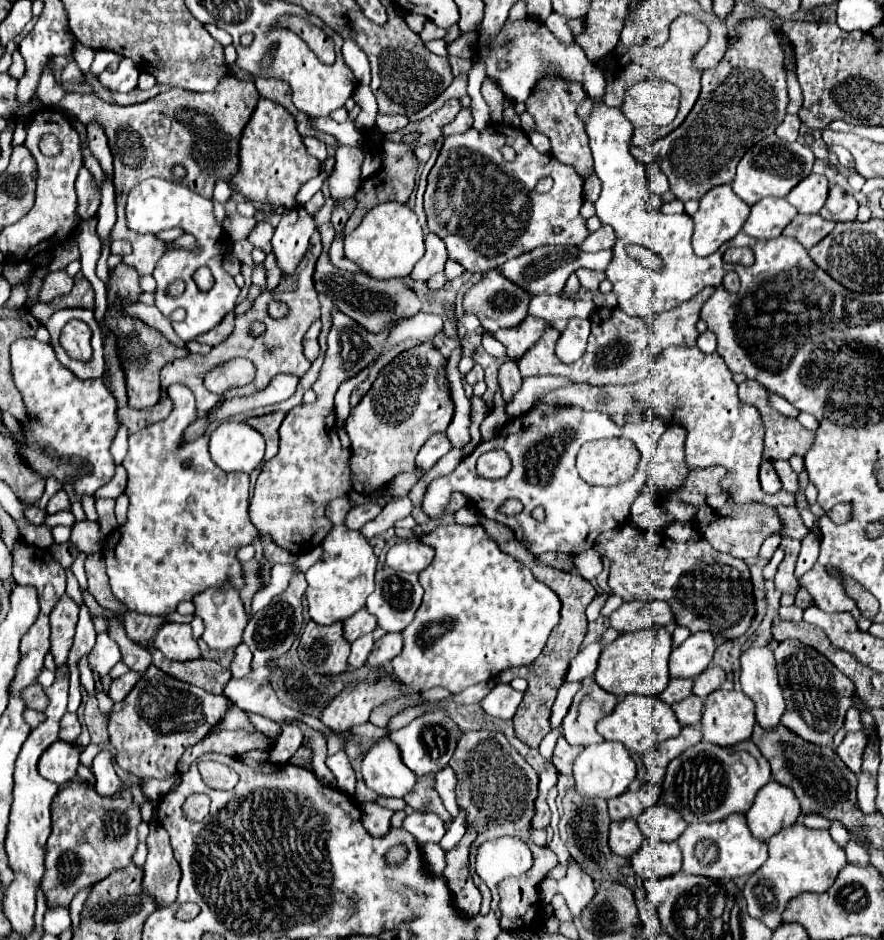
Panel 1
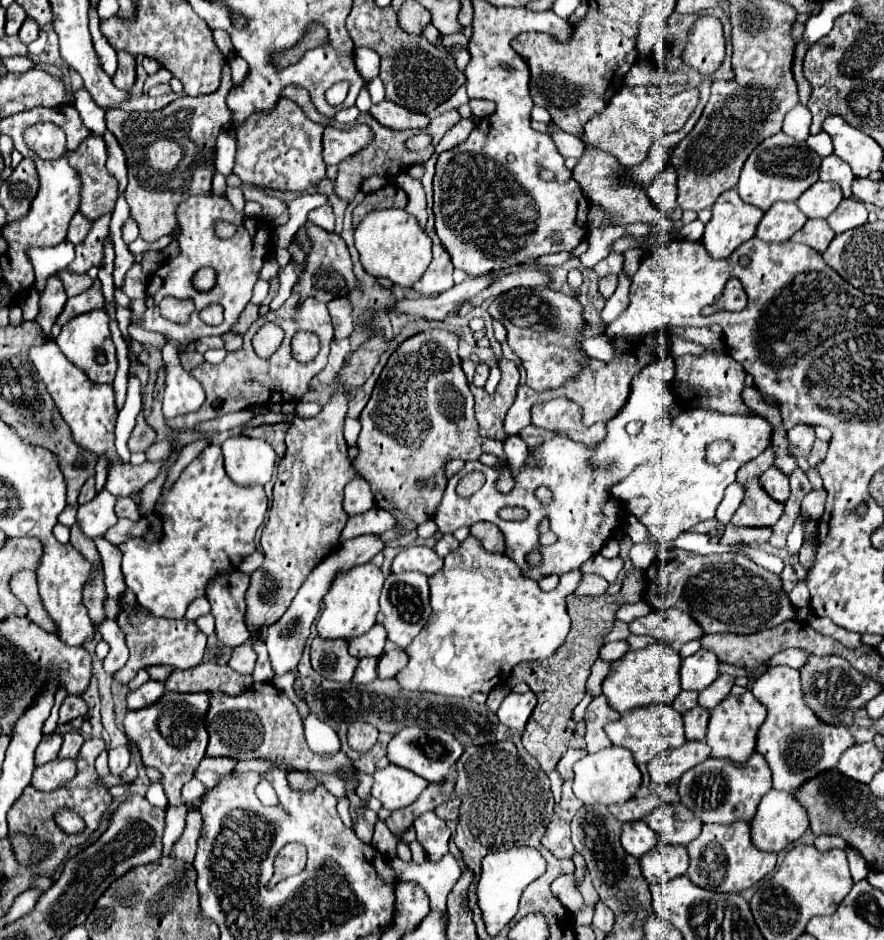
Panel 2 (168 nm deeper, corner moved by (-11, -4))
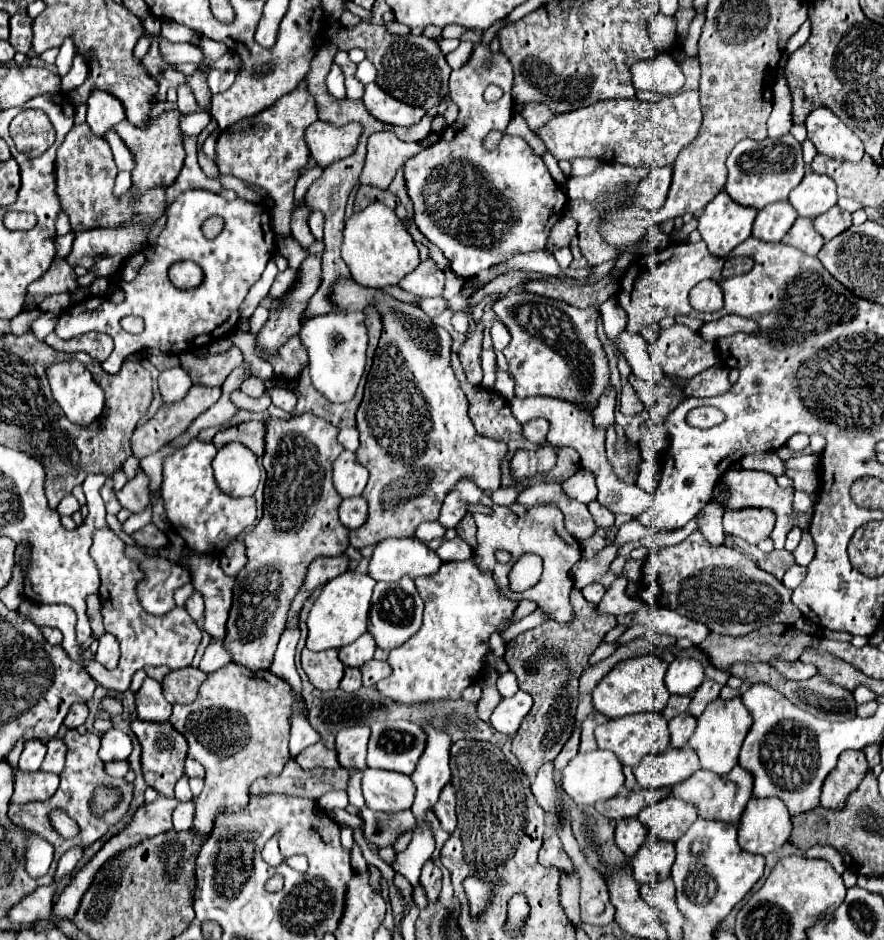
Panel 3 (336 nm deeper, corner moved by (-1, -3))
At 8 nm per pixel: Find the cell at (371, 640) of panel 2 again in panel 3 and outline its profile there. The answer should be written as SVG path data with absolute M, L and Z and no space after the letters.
M364 632L358 640L354 640L352 644L340 648L340 660L346 666L358 666L360 668L368 660L372 660L374 650L376 650L376 642L374 642L372 634Z

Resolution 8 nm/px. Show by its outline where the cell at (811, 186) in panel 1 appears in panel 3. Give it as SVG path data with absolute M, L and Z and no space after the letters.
M816 172L806 174L802 184L796 186L788 196L788 202L796 208L798 216L806 218L820 216L822 212L832 208L836 200L836 184L828 176Z

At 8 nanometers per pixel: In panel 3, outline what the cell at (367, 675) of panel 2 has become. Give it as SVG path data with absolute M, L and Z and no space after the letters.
M346 668L346 672L344 672L344 678L340 680L340 688L344 690L344 692L354 692L354 690L358 690L362 686L362 672L360 672L360 668Z

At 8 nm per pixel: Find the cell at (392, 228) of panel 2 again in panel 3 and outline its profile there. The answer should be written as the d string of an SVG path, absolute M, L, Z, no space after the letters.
M372 202L368 208L356 212L346 220L342 260L348 264L352 278L366 288L382 288L398 284L406 274L418 268L420 256L412 236L406 232L400 218L382 202Z

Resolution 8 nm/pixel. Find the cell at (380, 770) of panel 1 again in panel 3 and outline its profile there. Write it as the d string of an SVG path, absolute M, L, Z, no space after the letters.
M366 768L362 778L362 792L370 810L398 812L412 806L416 788L412 778L406 774Z

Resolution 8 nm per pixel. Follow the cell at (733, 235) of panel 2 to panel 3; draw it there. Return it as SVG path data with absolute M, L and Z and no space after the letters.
M724 190L706 204L698 218L698 232L710 254L728 256L732 248L750 236L756 208L736 204Z

